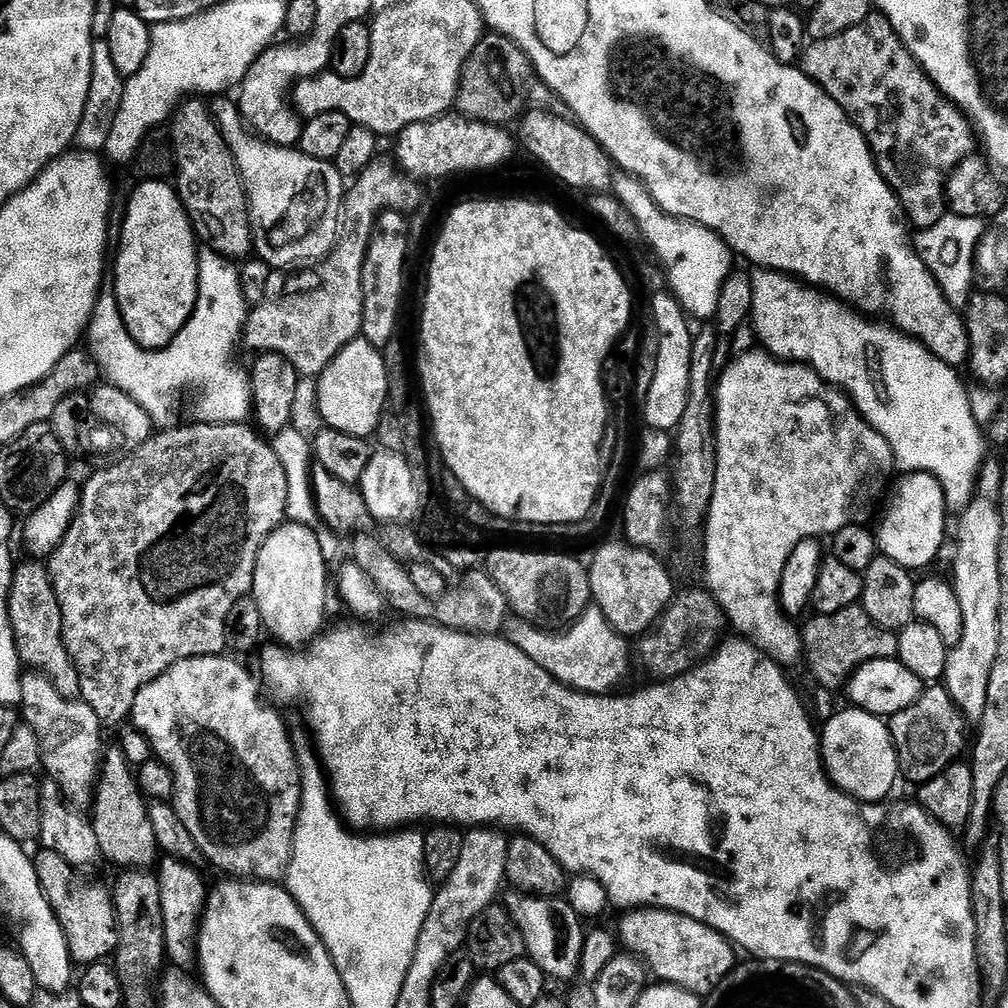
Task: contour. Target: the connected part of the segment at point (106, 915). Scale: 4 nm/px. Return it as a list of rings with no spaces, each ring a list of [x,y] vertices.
[[[44,848],[40,853],[35,853],[34,863],[40,885],[44,887],[44,895],[56,911],[64,933],[68,935],[68,948],[72,952],[73,961],[80,966],[107,961],[120,947],[118,912],[113,903],[108,900],[101,901],[98,912],[97,906],[94,905],[96,903],[84,900],[79,889],[74,886],[72,888],[73,866],[52,848]]]

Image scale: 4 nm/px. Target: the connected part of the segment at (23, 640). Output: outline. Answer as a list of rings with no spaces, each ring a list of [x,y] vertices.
[[[28,562],[15,569],[8,595],[8,613],[16,632],[20,658],[25,665],[47,674],[55,687],[66,697],[80,696],[80,675],[65,640],[66,629],[62,606],[52,585],[51,575],[43,563]]]

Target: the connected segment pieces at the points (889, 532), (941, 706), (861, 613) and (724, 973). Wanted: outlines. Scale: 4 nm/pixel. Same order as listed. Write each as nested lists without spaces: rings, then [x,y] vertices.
[[[927,472],[907,473],[888,506],[880,528],[876,530],[879,551],[898,562],[908,571],[933,565],[937,560],[932,554],[941,555],[946,540],[946,516],[949,503],[944,485],[935,475]]]
[[[932,686],[921,691],[920,697],[906,710],[891,717],[890,727],[906,765],[906,776],[913,780],[916,786],[925,784],[927,780],[938,778],[938,774],[957,763],[968,744],[969,721],[964,712],[956,704],[956,699],[948,692],[947,687]]]
[[[863,606],[843,608],[834,614],[816,614],[804,628],[806,658],[820,680],[851,681],[864,664],[890,660],[900,655],[900,637],[870,618]]]
[[[655,906],[633,909],[623,916],[618,929],[623,947],[644,960],[655,979],[678,986],[698,998],[714,993],[738,965],[738,952],[731,940],[693,916]]]

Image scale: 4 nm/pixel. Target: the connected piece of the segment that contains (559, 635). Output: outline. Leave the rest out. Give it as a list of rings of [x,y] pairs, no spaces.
[[[589,610],[567,630],[545,630],[524,618],[511,621],[510,639],[522,654],[534,658],[555,680],[560,680],[567,688],[577,688],[591,696],[611,693],[628,676],[632,660],[628,657],[629,641],[620,635],[599,610]]]

